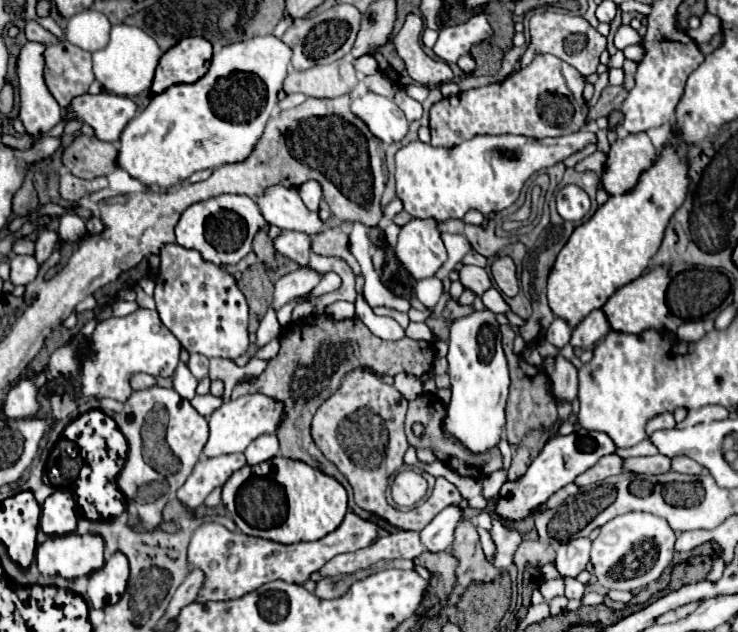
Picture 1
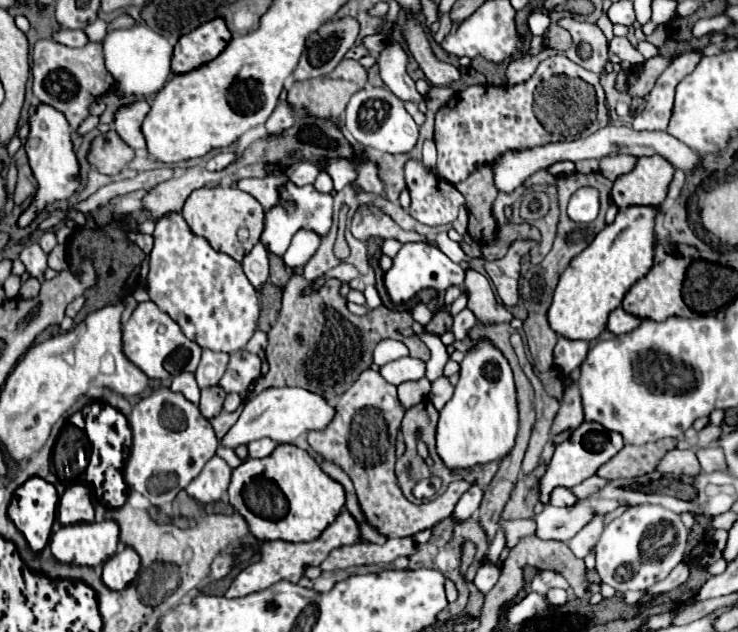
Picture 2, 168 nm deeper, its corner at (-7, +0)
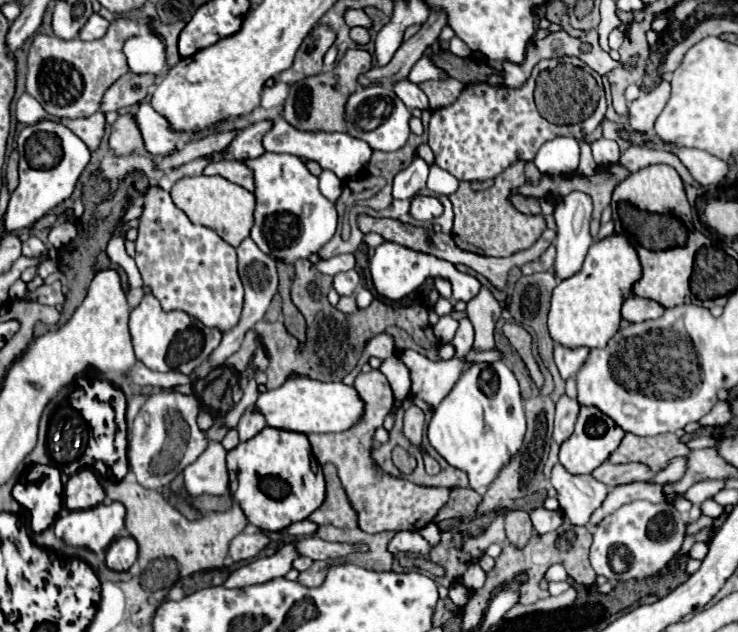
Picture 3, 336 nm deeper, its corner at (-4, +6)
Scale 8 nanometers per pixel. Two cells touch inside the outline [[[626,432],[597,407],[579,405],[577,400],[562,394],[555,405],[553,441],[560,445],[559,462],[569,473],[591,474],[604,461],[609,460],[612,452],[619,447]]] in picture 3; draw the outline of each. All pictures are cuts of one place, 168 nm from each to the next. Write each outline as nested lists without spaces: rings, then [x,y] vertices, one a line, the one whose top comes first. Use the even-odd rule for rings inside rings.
[[[562,394],[557,399],[553,423],[553,441],[558,445],[562,446],[565,441],[570,439],[572,432],[574,432],[580,407],[581,405],[577,400],[571,399],[566,394]]]
[[[582,405],[575,423],[574,432],[559,450],[559,462],[569,473],[591,474],[604,461],[609,460],[612,452],[619,447],[626,432],[597,407]]]

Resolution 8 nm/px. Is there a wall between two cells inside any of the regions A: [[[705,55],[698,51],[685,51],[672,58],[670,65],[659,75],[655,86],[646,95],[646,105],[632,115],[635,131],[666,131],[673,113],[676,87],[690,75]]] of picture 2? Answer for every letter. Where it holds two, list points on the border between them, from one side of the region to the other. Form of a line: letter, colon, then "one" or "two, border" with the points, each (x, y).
A: one

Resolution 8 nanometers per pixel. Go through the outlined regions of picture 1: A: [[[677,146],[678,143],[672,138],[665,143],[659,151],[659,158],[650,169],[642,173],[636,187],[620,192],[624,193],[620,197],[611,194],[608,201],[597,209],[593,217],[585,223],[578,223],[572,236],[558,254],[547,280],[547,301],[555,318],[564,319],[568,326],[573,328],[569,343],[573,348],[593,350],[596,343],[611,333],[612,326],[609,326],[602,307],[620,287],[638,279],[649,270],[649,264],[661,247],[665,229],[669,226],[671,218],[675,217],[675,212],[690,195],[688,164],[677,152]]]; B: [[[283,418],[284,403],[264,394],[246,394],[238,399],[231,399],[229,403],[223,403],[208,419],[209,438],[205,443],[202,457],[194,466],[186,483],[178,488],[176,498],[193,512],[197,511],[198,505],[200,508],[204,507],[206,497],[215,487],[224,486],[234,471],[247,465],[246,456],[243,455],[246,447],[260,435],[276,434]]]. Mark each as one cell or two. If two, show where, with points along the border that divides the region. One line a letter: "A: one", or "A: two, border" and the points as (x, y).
A: two, border (601, 310), (599, 308), (592, 310), (576, 326), (572, 327)
B: two, border (242, 452), (222, 454), (202, 457)

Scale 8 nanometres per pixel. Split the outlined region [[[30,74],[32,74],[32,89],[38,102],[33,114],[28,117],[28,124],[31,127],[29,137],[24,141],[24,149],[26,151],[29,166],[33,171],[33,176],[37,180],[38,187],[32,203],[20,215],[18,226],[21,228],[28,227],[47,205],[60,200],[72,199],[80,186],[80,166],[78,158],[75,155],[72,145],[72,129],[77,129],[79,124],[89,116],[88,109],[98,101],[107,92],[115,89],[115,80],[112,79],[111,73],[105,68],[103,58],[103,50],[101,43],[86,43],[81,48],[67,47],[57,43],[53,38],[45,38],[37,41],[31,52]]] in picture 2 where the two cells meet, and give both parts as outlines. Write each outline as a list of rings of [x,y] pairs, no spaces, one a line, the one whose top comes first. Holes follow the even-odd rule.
[[[53,38],[37,41],[31,52],[30,74],[36,99],[62,111],[72,129],[89,116],[88,109],[107,92],[115,89],[115,80],[105,68],[101,43],[86,43],[81,48],[67,47]]]
[[[38,102],[35,112],[30,114],[28,118],[31,131],[23,145],[38,187],[36,194],[33,196],[32,203],[18,219],[18,226],[21,228],[28,227],[36,218],[37,214],[47,205],[55,201],[72,199],[80,186],[80,166],[73,150],[71,138],[72,127],[70,127],[62,111],[46,103]]]

